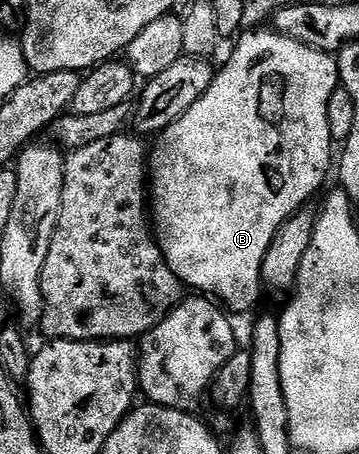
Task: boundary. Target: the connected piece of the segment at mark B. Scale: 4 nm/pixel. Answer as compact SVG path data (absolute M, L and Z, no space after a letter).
M274 30L244 31L238 37L237 43L239 45L232 50L227 65L216 71L209 90L205 90L205 94L201 94L201 98L197 98L197 102L193 102L193 106L189 106L189 110L185 110L181 118L177 118L158 133L156 140L159 141L156 142L155 148L153 144L149 152L149 208L153 213L153 235L163 251L165 262L169 262L173 274L177 274L179 281L186 287L188 284L196 293L214 298L232 313L247 312L253 304L258 302L259 288L261 289L261 266L265 258L265 250L269 250L269 242L273 242L273 234L277 234L277 230L281 230L283 223L310 201L307 199L326 182L327 171L330 168L332 171L333 141L327 111L333 90L340 87L339 61L332 53L310 48Z

